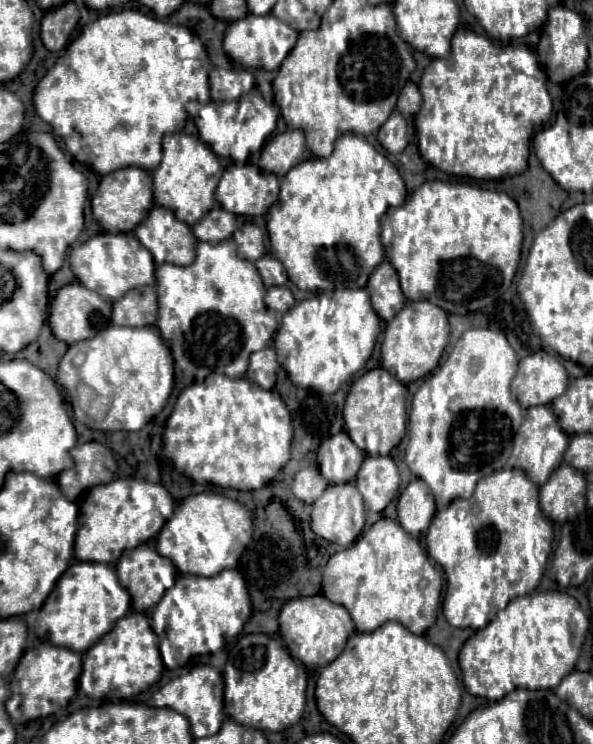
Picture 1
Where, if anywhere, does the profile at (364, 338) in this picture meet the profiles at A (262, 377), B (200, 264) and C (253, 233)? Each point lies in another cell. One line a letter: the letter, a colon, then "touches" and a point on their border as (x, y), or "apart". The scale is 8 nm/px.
A: touches (276, 356)
B: touches (276, 331)
C: apart

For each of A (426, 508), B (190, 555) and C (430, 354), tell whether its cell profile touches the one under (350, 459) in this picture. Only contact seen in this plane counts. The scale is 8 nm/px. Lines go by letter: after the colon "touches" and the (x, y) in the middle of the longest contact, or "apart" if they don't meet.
A: apart
B: apart
C: apart

